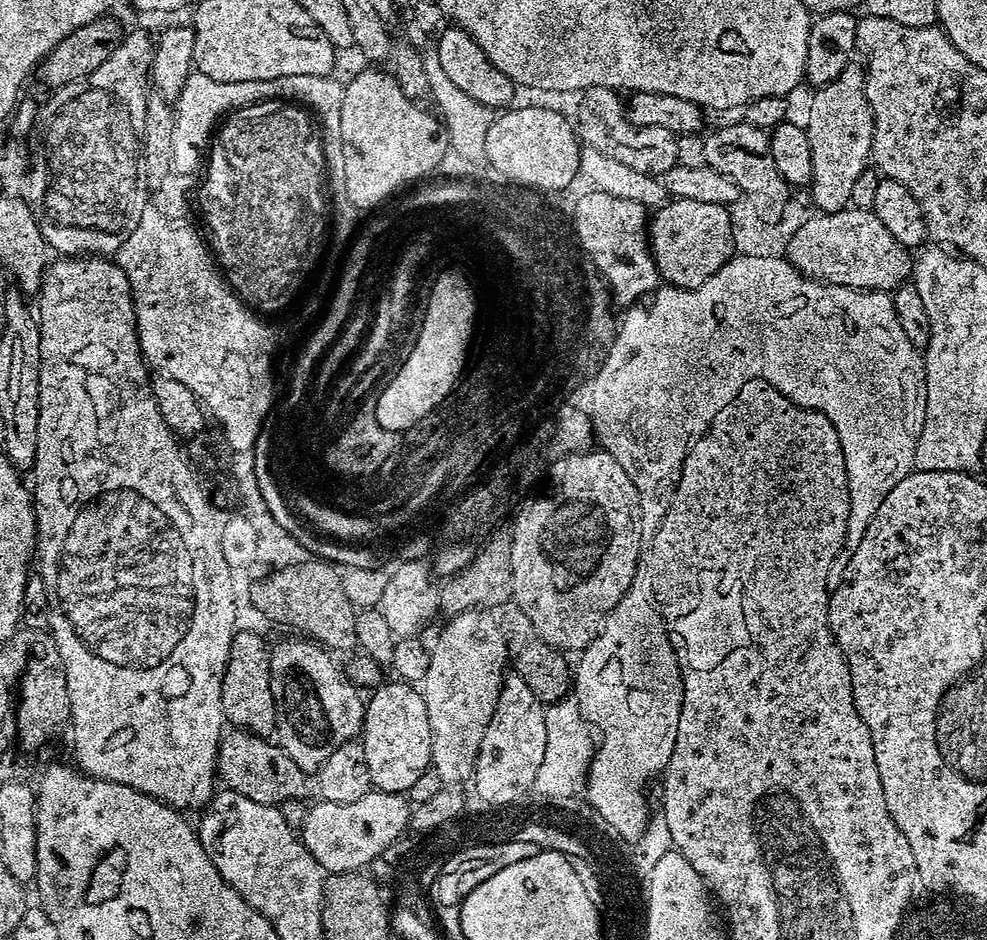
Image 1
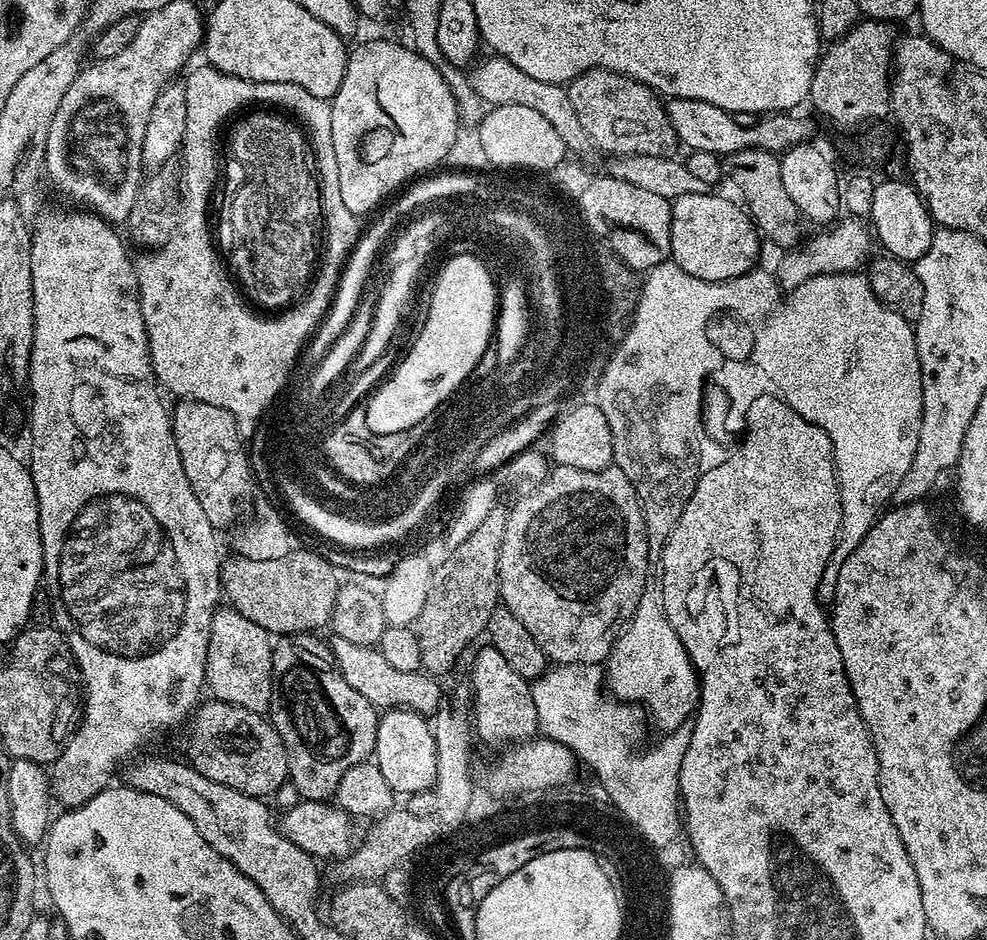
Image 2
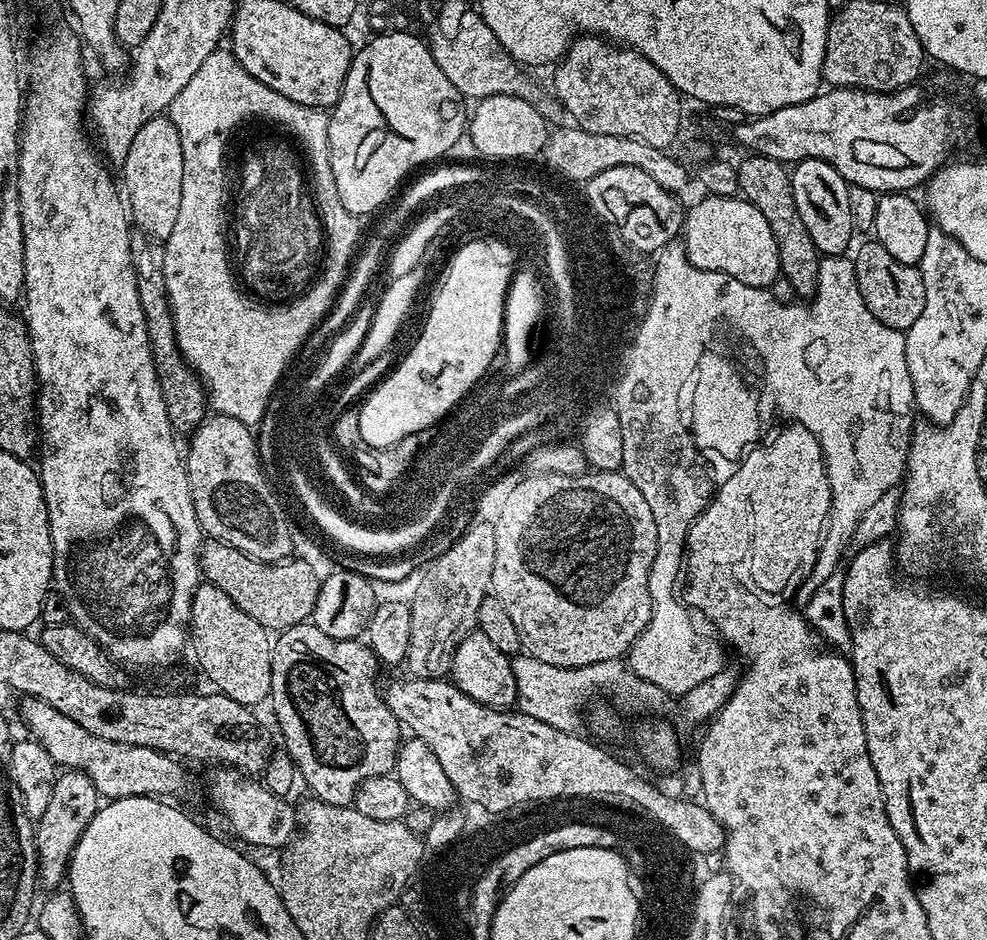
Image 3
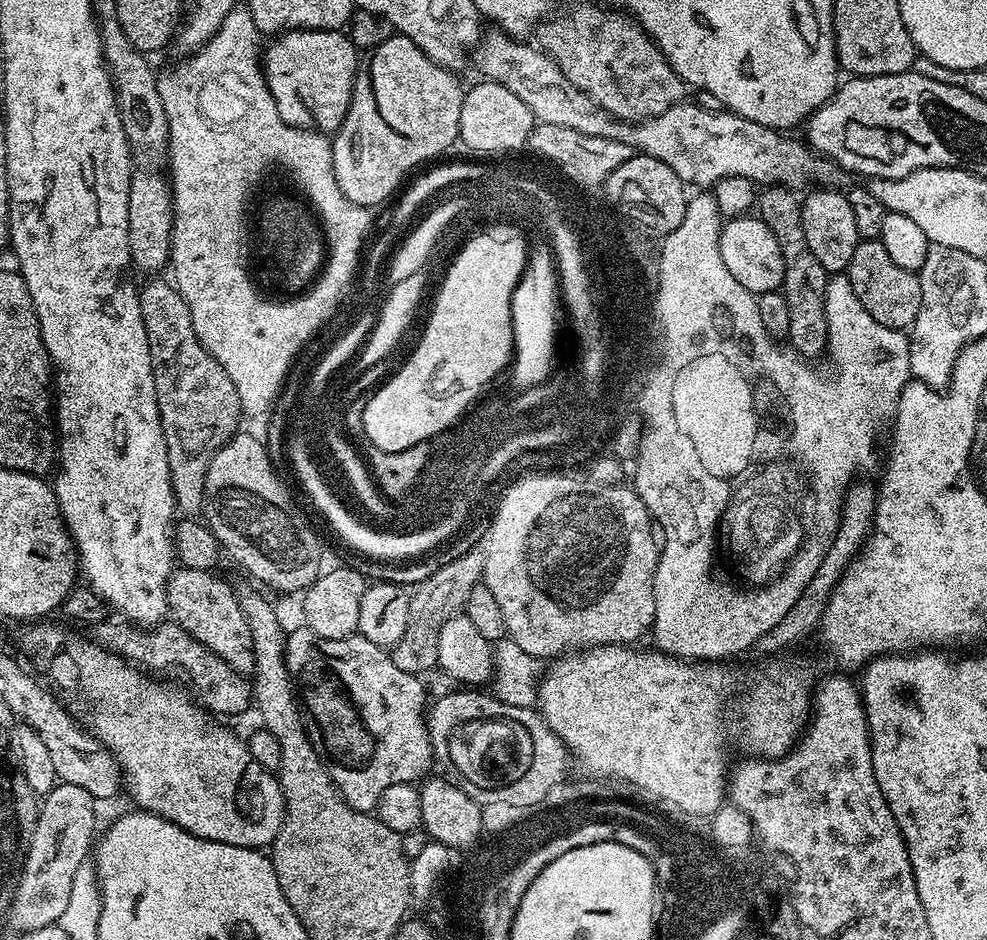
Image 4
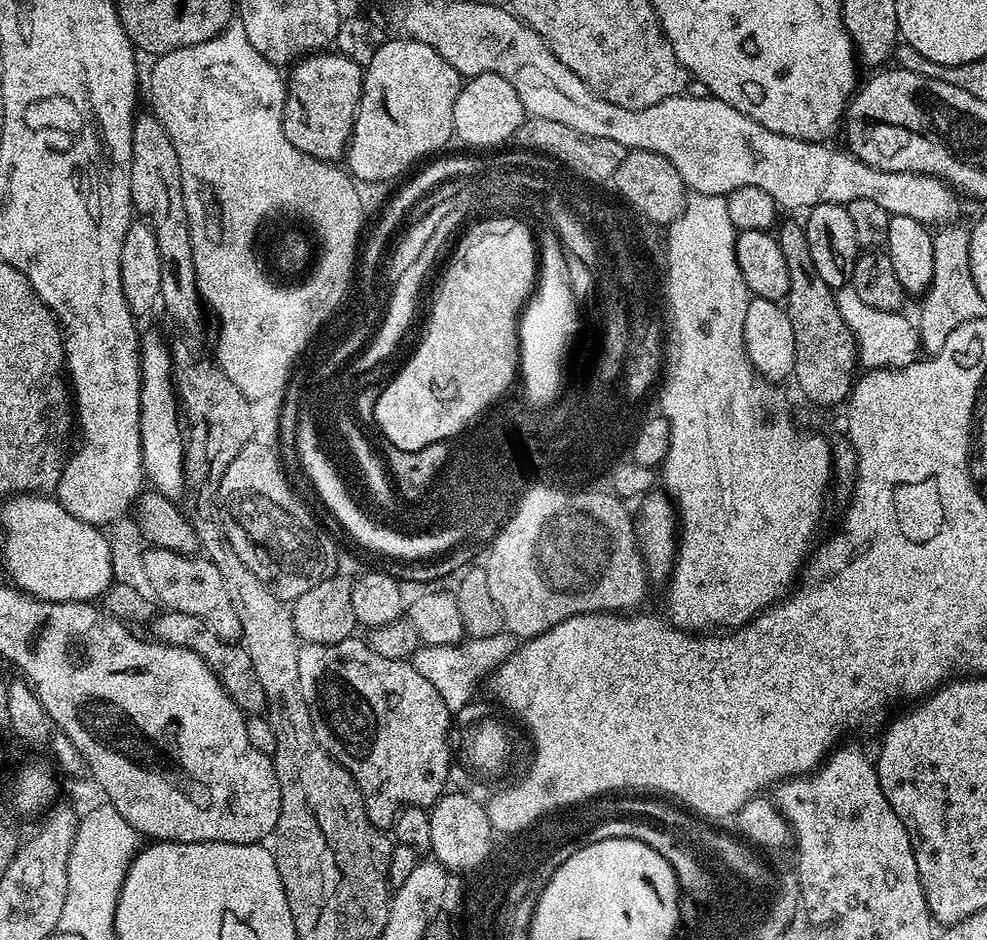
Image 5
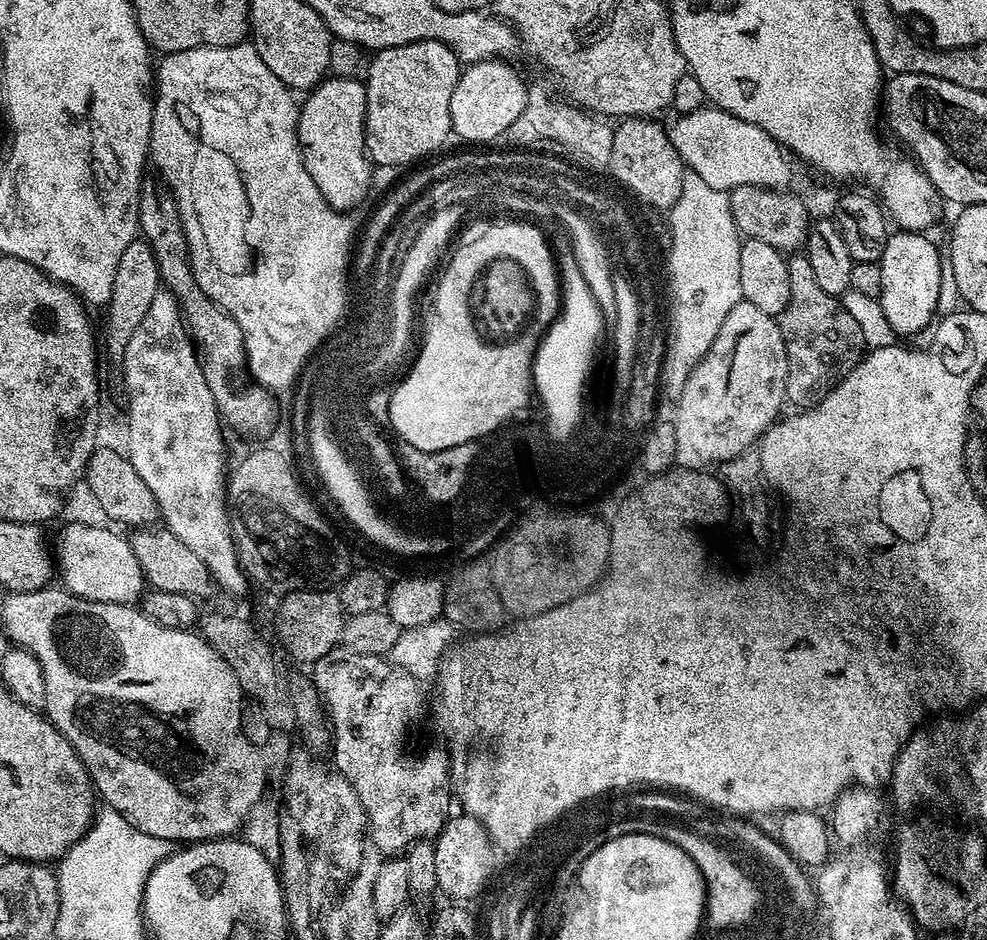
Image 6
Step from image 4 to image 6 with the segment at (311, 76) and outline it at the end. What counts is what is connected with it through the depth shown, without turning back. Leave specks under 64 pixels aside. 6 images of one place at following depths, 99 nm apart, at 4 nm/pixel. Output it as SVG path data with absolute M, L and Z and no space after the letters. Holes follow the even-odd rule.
M332 76L321 80L315 88L311 89L303 97L298 108L300 117L296 123L296 137L300 143L300 156L304 159L310 178L314 178L314 186L318 186L322 198L326 198L329 206L338 212L347 213L348 208L358 207L372 184L374 165L364 143L367 105L368 90L365 81Z

